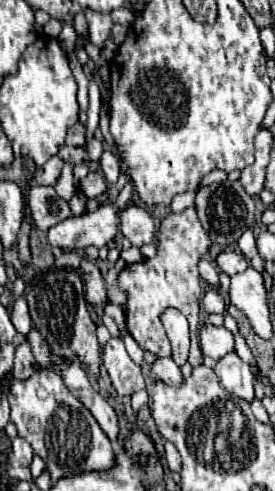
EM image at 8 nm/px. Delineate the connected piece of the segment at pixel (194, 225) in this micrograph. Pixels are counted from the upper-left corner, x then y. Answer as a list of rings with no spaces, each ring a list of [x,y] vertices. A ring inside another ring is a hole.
[[[188,207],[182,213],[170,213],[160,223],[160,233],[156,239],[156,255],[152,259],[126,265],[118,275],[120,289],[128,295],[128,307],[126,307],[126,325],[136,343],[142,349],[152,351],[156,357],[170,357],[170,341],[166,337],[166,331],[162,327],[160,315],[166,307],[178,307],[190,327],[192,327],[192,367],[198,367],[202,363],[202,353],[198,345],[198,315],[200,315],[200,275],[198,275],[198,261],[200,257],[210,249],[212,241],[208,233],[204,233],[196,209]]]

